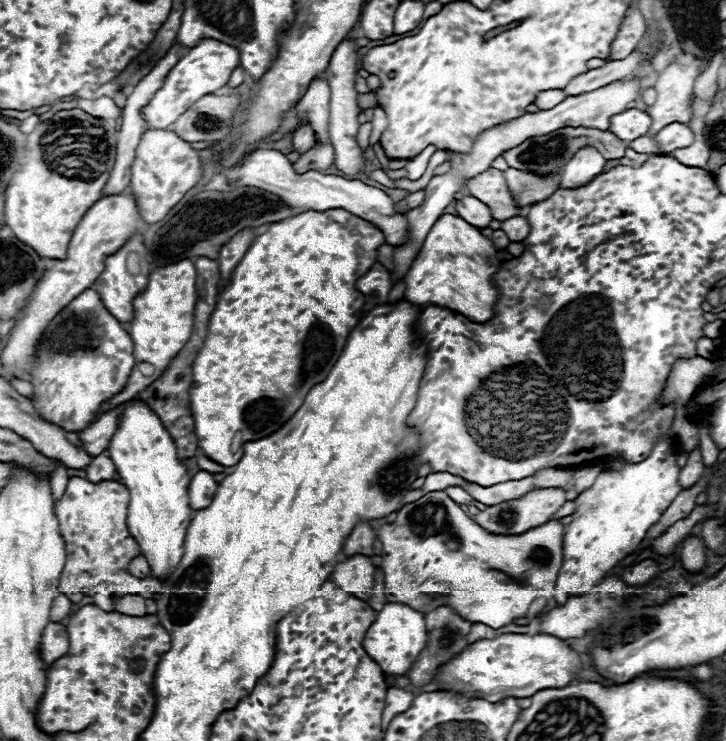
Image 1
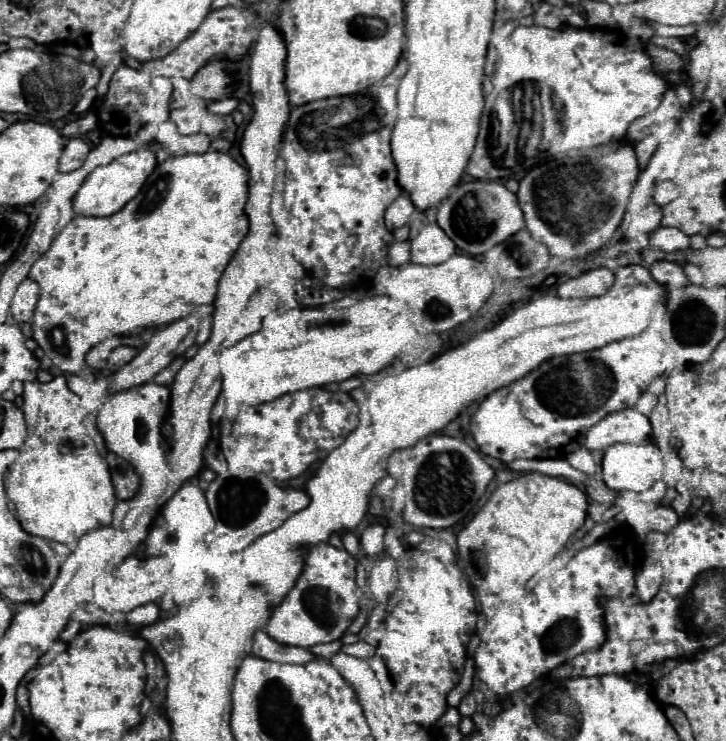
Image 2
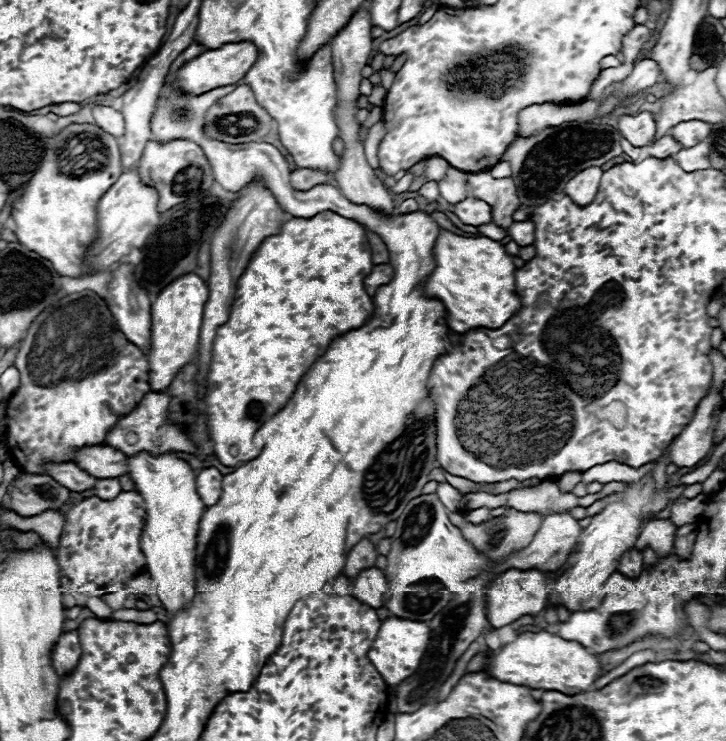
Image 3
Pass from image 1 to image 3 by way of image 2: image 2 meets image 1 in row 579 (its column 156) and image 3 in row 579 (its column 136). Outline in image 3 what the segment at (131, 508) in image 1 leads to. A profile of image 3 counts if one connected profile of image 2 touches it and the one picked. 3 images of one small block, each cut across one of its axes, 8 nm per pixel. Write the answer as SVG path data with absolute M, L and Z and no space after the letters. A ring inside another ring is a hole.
M138 452L134 456L128 456L128 476L132 478L136 492L144 498L146 504L146 520L140 534L140 548L146 556L146 570L150 574L150 586L160 598L162 606L168 614L174 614L184 604L188 604L194 598L194 560L196 560L196 534L198 534L198 522L206 510L204 502L200 500L196 492L196 474L176 456L176 452L164 452L164 454L148 454Z

